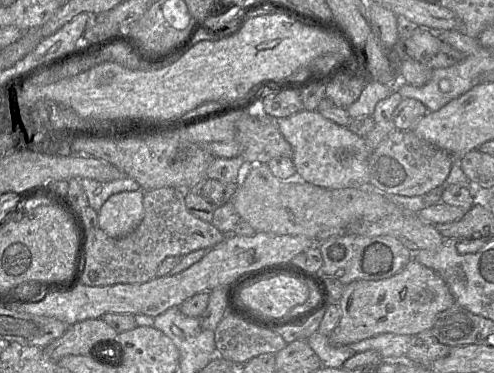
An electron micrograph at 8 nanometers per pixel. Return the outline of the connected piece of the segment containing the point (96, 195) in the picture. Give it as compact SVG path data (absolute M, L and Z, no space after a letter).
M128 176L110 182L101 182L90 178L77 179L87 194L89 206L96 212L100 210L111 195L123 191L137 191L141 189L139 183Z

